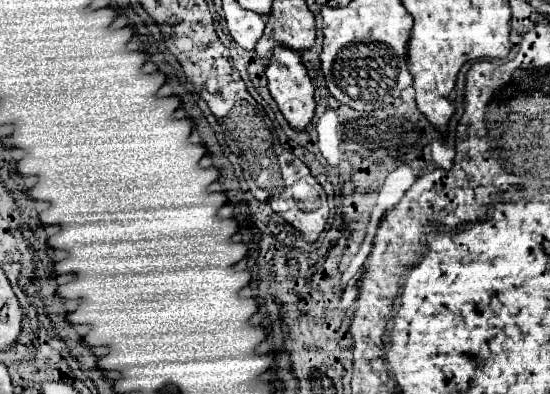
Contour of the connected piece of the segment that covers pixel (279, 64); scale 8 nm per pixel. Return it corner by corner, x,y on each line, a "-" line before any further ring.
275,48
265,74
269,80
269,92
271,92
273,100
277,102
281,114
285,116
285,120
289,122
289,126
293,130
303,132
311,124
311,118
315,114
315,98
313,98
315,90
313,90
313,84
311,84
311,78
307,74
305,66
301,64
301,54
295,50
289,50
289,48

